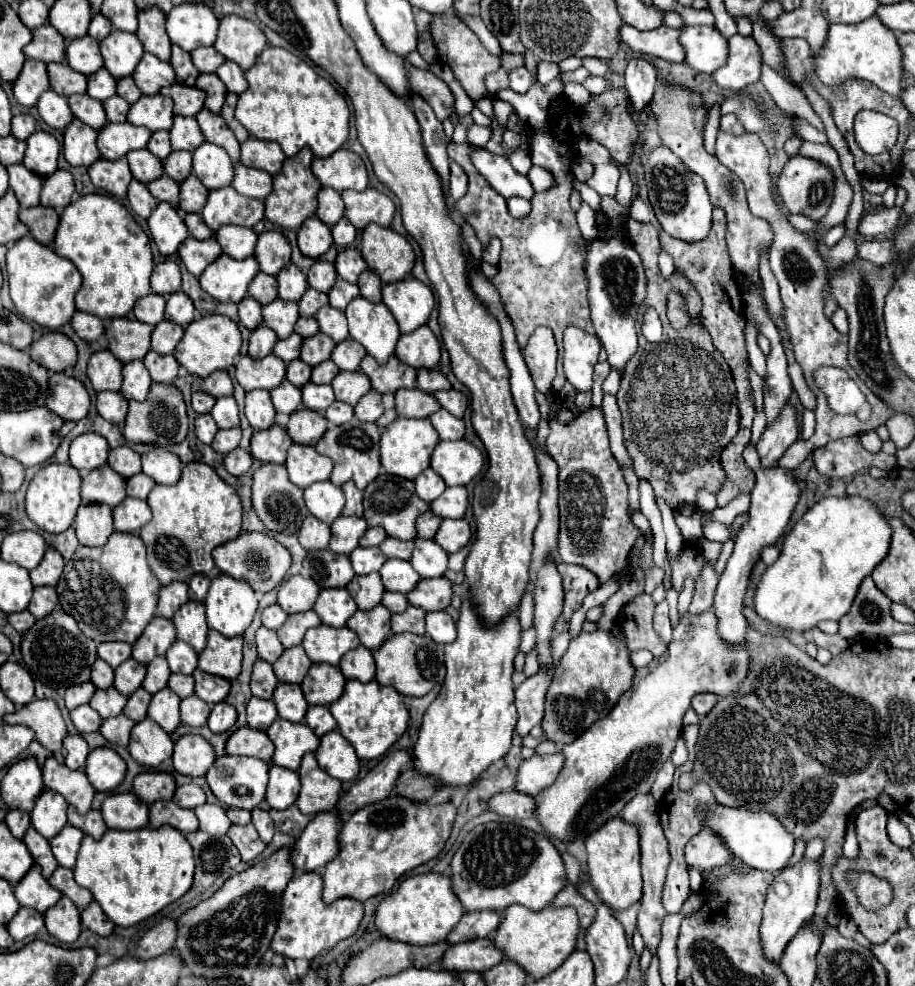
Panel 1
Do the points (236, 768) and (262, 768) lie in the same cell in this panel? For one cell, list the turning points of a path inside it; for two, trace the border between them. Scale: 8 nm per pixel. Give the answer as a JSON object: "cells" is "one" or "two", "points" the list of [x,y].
{"cells":"one","points":[[249,767]]}

